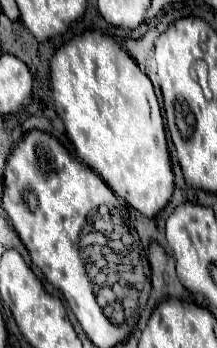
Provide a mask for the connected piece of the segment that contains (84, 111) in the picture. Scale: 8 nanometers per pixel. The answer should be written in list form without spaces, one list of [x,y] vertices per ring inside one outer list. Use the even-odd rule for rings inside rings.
[[[85,30],[57,48],[49,64],[49,76],[55,110],[61,116],[67,136],[73,142],[81,162],[97,172],[119,198],[145,216],[155,216],[163,210],[173,194],[173,172],[165,126],[153,84],[149,76],[139,70],[135,58],[113,36],[101,30]]]

